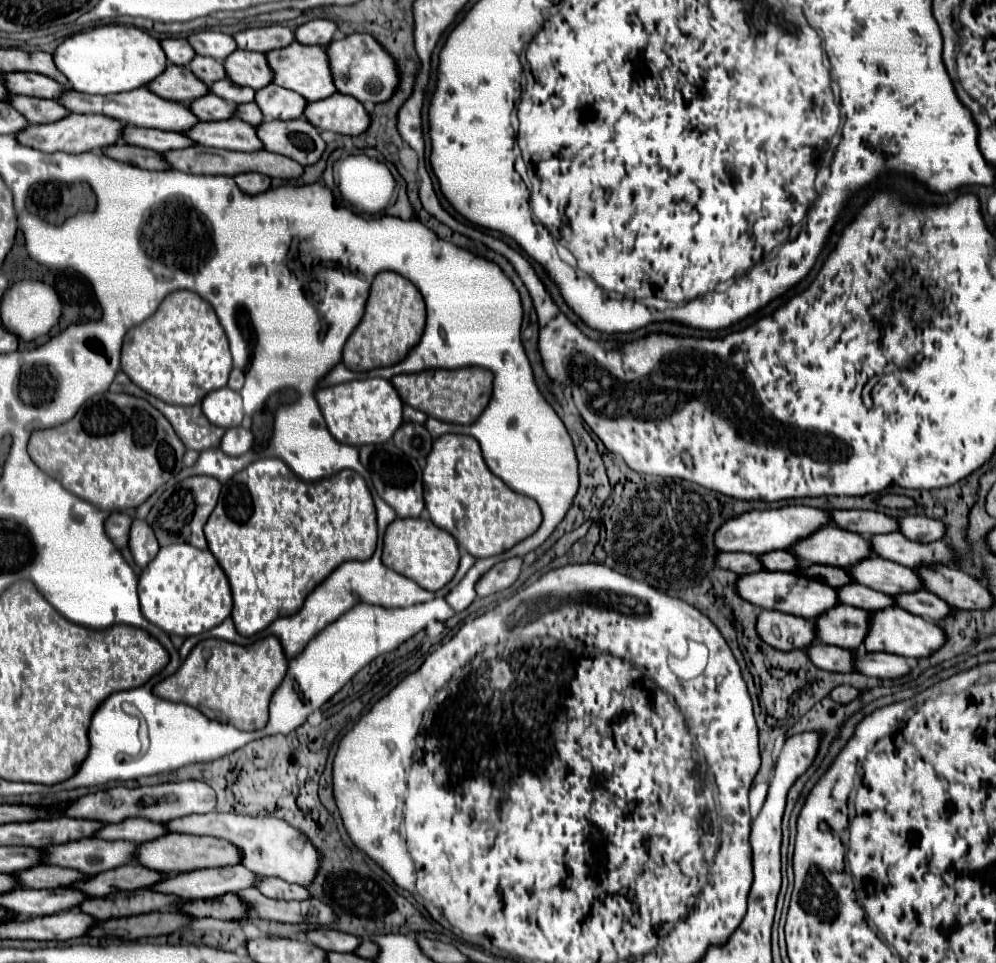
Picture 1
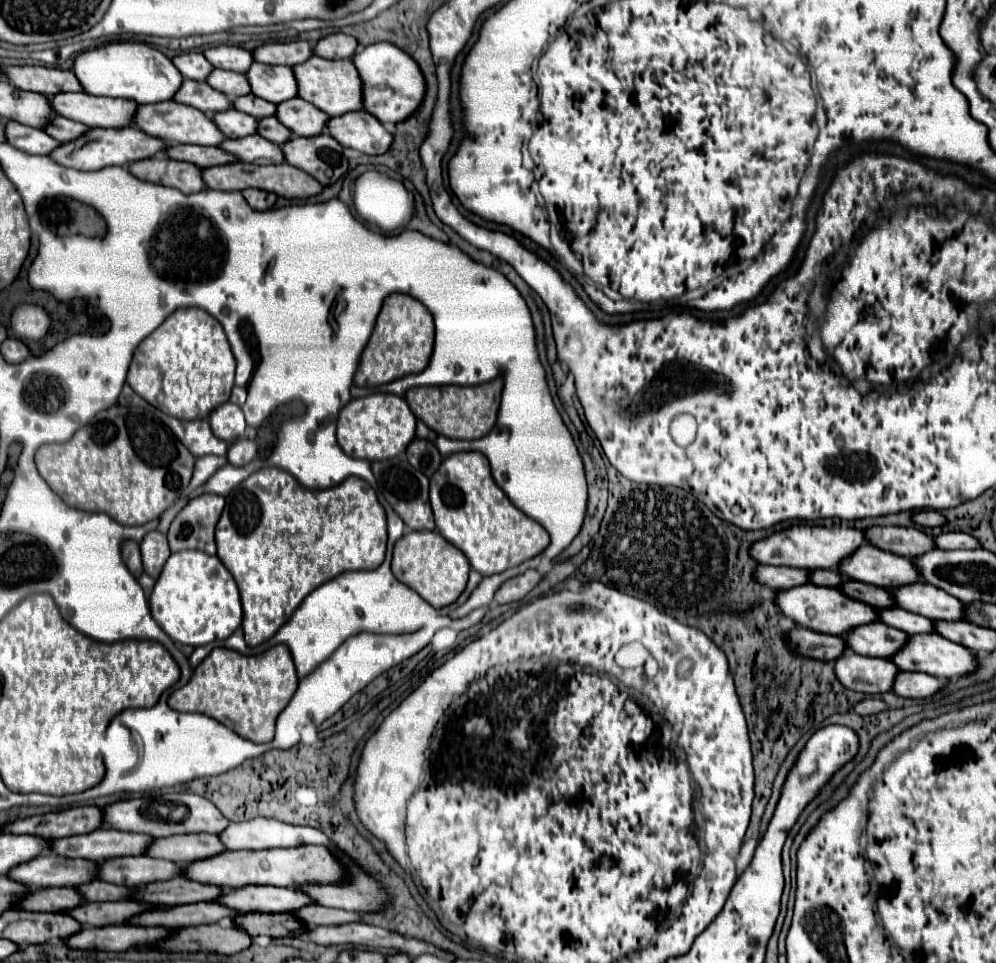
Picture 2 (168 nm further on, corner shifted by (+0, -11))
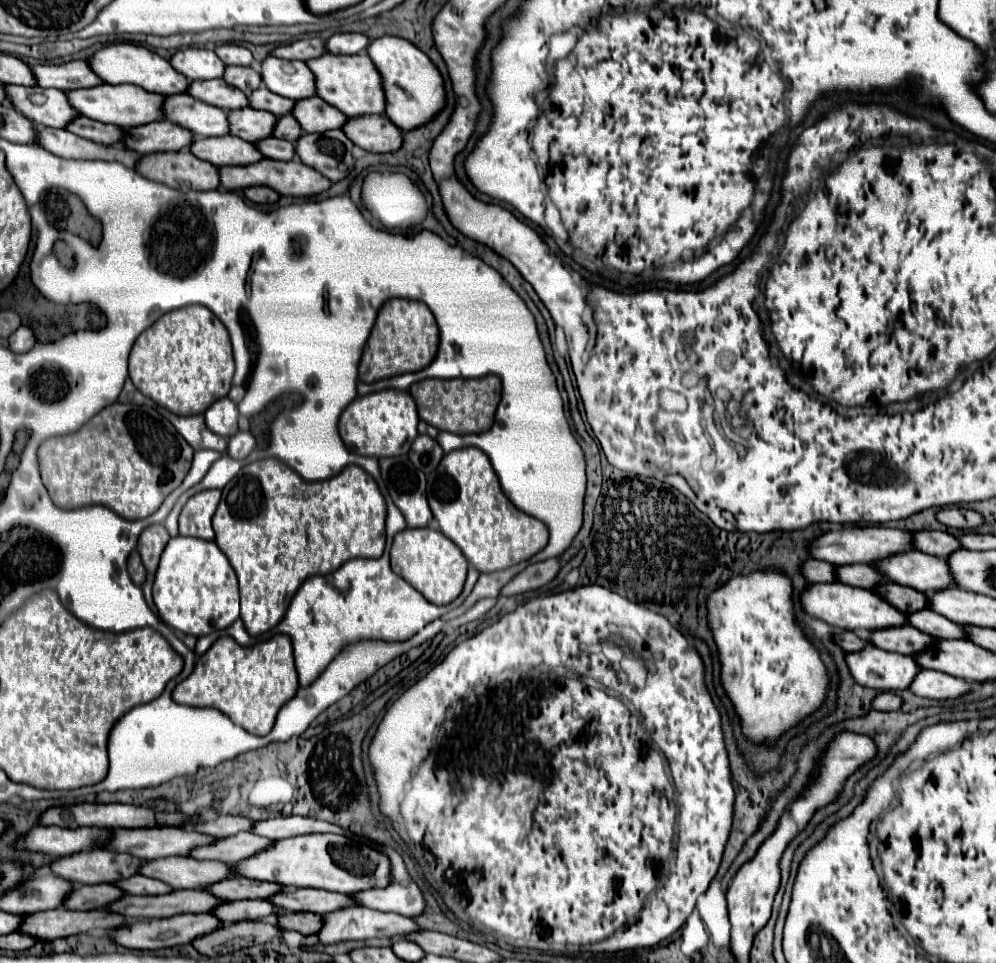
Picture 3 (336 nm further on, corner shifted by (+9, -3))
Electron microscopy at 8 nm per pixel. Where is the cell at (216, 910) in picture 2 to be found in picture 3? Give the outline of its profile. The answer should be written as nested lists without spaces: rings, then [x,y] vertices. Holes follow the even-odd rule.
[[[232,900],[212,908],[212,916],[216,916],[222,924],[232,924],[240,920],[260,920],[272,914],[278,914],[278,910],[266,900]]]

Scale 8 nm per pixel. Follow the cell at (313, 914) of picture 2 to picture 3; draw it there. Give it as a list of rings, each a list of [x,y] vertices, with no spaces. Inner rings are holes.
[[[364,906],[340,908],[322,916],[322,944],[340,940],[368,940],[368,938],[400,938],[400,934],[414,932],[418,926],[412,918],[400,914],[386,914]]]

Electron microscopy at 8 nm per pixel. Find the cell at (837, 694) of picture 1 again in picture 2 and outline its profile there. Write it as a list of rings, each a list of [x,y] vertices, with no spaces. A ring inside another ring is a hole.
[[[867,698],[867,700],[859,702],[859,704],[853,708],[853,712],[857,712],[859,716],[879,714],[879,712],[883,712],[883,710],[889,710],[889,706],[887,706],[883,700],[879,700],[879,698]]]

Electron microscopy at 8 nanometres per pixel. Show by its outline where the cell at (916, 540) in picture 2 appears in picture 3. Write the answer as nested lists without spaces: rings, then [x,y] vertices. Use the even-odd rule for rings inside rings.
[[[918,530],[912,532],[912,548],[924,554],[932,554],[938,558],[948,556],[958,548],[958,540],[948,532],[934,532],[934,530]]]

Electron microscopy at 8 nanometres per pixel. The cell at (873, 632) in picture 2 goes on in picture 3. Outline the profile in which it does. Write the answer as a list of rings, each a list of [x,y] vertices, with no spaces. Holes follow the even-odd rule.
[[[908,624],[870,632],[872,646],[888,652],[906,654],[906,656],[914,656],[914,652],[922,652],[924,648],[928,648],[928,644],[934,644],[934,642],[936,642],[934,636],[928,636]]]

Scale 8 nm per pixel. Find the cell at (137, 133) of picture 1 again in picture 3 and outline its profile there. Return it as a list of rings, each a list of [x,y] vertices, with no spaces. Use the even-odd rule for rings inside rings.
[[[216,136],[216,138],[196,138],[188,148],[196,158],[206,160],[214,166],[220,164],[252,164],[260,158],[254,144],[244,142],[236,136]]]

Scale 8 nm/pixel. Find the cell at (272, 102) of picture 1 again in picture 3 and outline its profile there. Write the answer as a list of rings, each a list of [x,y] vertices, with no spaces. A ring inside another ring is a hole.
[[[318,96],[296,100],[292,116],[298,120],[304,132],[326,132],[332,128],[342,128],[342,124],[348,120],[342,112],[336,112],[336,108],[324,104],[324,100]]]

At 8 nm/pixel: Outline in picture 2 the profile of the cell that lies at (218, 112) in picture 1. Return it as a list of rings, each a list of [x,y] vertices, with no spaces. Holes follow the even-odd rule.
[[[235,108],[215,114],[213,120],[217,122],[219,130],[227,138],[231,138],[231,140],[237,140],[237,138],[245,138],[245,136],[255,134],[257,132],[257,124],[259,124],[257,118],[253,118],[253,116],[245,114],[245,112],[239,112]]]

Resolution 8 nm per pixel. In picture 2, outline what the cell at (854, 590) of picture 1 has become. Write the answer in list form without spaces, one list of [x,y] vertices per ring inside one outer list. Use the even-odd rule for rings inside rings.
[[[883,608],[879,610],[879,618],[883,624],[887,626],[893,626],[897,630],[903,630],[907,632],[909,636],[915,636],[915,634],[931,634],[935,632],[935,622],[921,616],[921,614],[913,614],[913,612],[907,612],[903,608]]]

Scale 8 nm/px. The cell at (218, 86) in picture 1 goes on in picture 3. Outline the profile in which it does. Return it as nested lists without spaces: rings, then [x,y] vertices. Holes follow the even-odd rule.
[[[258,88],[254,92],[248,94],[248,102],[250,102],[250,108],[256,108],[256,110],[266,110],[266,112],[272,112],[274,116],[284,116],[292,110],[292,100],[288,98],[282,98],[278,94],[272,94],[268,92],[268,88]]]

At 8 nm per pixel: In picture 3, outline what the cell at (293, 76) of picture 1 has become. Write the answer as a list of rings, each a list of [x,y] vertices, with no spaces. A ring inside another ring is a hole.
[[[324,52],[318,58],[306,60],[306,66],[314,74],[316,96],[320,96],[330,106],[338,108],[348,118],[364,116],[364,114],[382,114],[384,102],[386,102],[382,92],[382,80],[366,52],[352,54],[352,56],[336,56],[336,54]]]

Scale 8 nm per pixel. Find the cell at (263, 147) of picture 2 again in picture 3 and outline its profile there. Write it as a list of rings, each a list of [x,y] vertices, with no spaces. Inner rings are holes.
[[[274,136],[262,138],[258,142],[254,142],[256,150],[260,150],[260,154],[264,158],[272,158],[272,160],[290,160],[294,158],[294,144],[288,140],[280,140]]]

